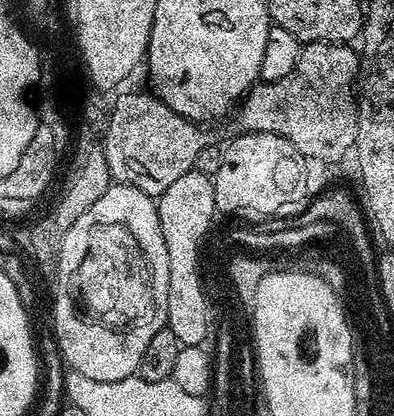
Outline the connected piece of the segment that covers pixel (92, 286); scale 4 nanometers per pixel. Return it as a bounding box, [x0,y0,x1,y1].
[53,183,169,382]

